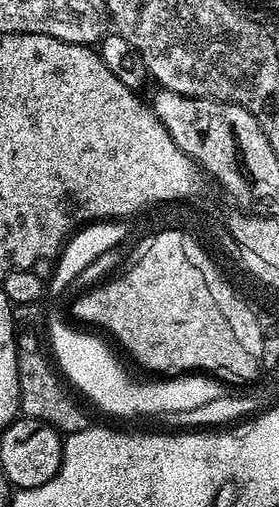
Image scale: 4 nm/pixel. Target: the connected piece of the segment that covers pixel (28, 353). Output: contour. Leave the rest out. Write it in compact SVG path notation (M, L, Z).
M25 328L17 334L17 371L19 372L19 396L21 397L20 413L26 418L34 418L53 426L62 435L74 434L86 429L87 421L85 422L84 412L77 407L76 400L65 391L65 388L67 389L66 383L62 381L58 371L51 365L47 354L47 359L45 359L45 354L41 351L41 342L37 339L37 334L33 330L35 329Z

